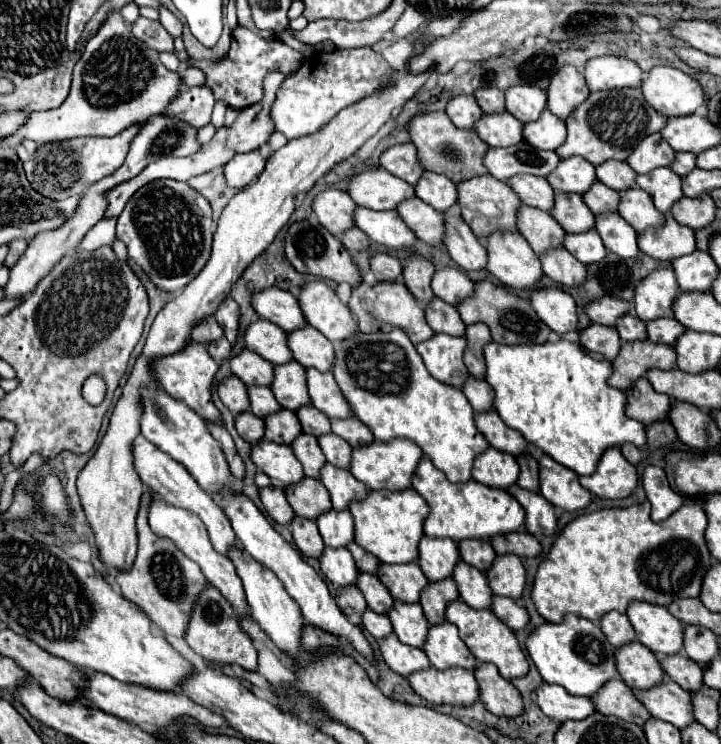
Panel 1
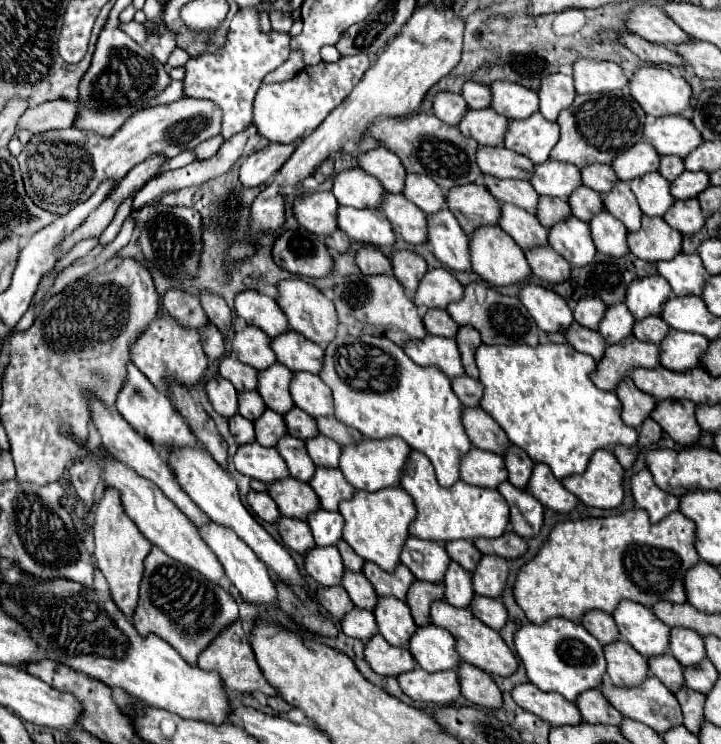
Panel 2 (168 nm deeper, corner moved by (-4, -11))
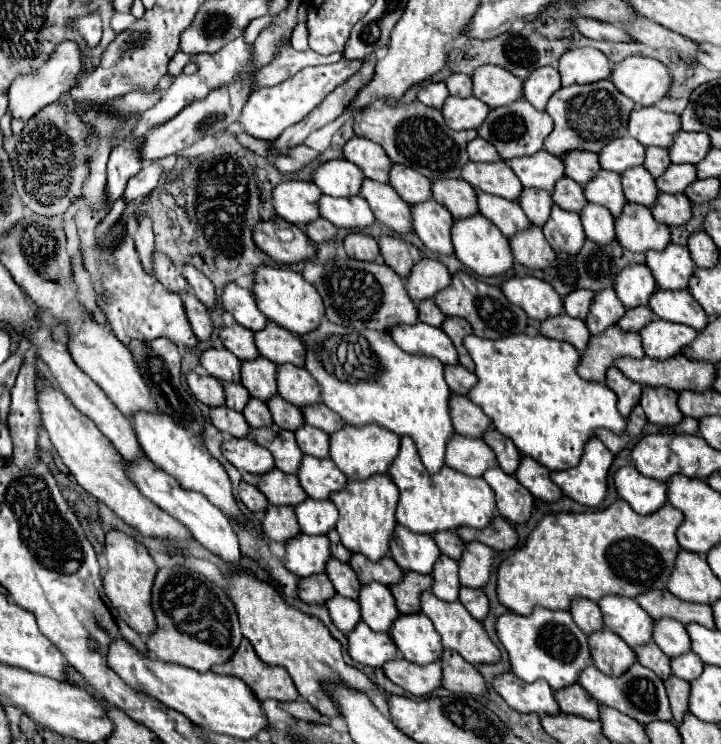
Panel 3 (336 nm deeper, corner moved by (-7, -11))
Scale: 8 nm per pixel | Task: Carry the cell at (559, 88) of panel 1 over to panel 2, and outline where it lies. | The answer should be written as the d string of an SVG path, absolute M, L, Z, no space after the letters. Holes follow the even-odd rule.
M551 74L547 80L543 80L539 88L539 112L551 120L557 122L561 110L571 108L577 92L573 86L573 76L565 74Z

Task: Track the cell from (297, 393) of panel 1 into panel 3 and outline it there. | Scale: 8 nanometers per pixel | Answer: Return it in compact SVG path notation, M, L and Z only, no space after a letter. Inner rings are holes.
M258 356L244 360L240 366L240 384L258 400L268 400L276 394L276 368L270 360Z

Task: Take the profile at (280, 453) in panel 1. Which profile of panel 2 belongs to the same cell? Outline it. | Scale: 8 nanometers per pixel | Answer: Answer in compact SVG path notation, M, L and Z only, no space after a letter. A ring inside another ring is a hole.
M259 442L239 446L233 462L241 474L265 484L273 484L289 476L287 464L279 452L275 448L263 448Z

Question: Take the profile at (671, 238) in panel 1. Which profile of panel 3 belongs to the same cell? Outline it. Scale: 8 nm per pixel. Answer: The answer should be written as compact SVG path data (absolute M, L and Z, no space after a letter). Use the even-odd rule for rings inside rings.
M626 202L620 218L614 220L616 240L632 252L662 250L670 242L670 228L652 218L650 208Z

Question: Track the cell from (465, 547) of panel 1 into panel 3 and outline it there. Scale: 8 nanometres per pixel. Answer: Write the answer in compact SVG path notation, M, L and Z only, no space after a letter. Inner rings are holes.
M434 532L434 542L438 544L440 552L458 560L458 556L462 556L462 548L464 548L464 542L454 534L454 532Z

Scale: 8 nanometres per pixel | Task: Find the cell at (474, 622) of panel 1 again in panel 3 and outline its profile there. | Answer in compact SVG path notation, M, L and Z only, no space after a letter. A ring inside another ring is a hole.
M426 590L420 594L420 610L422 610L422 614L426 614L432 620L434 628L438 630L438 634L442 638L442 646L458 652L466 662L492 664L492 662L500 660L500 650L496 648L496 644L488 638L482 624L478 620L474 620L470 616L470 612L466 612L466 608L462 608L460 602L442 602L432 592Z

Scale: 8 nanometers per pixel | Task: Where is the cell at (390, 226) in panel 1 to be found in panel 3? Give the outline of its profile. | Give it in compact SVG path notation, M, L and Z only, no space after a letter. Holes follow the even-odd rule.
M322 194L318 200L320 216L330 220L338 228L348 230L364 230L374 224L374 214L362 196L348 196L348 198L334 198Z

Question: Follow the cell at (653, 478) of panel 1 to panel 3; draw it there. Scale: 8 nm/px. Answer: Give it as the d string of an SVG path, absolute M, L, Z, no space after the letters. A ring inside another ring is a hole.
M634 466L618 468L614 474L614 486L638 514L656 512L662 504L666 504L666 484L642 476Z

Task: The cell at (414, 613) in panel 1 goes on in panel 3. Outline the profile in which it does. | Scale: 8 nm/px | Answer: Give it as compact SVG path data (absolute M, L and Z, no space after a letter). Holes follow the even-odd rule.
M378 582L364 584L358 592L356 602L360 604L362 622L366 622L372 630L388 632L390 620L394 620L394 616L398 616L396 608L394 608L394 598L390 596L388 586L384 586L384 584L378 584Z

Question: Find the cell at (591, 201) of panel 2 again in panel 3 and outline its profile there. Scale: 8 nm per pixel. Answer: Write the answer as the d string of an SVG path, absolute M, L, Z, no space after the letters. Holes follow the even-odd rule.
M566 176L554 184L552 200L562 210L570 210L570 212L578 212L578 208L582 208L582 204L586 204L586 198L582 196L582 186Z

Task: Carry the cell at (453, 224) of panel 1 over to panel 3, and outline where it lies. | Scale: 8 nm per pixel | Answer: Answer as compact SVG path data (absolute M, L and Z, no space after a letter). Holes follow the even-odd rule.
M434 198L410 206L412 214L412 228L422 244L436 254L454 254L450 228L452 228L452 214L438 204Z

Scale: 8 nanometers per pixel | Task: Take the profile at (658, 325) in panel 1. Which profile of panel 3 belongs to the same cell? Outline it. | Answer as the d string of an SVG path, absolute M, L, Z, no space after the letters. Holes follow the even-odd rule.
M638 306L638 308L626 310L624 316L618 320L618 326L626 332L638 332L638 328L646 326L652 318L654 318L654 314L650 312L648 306Z

